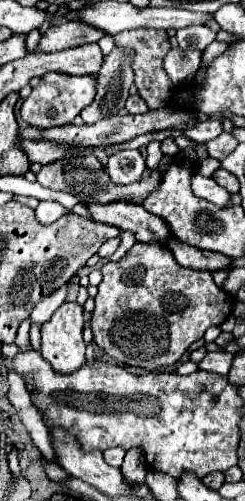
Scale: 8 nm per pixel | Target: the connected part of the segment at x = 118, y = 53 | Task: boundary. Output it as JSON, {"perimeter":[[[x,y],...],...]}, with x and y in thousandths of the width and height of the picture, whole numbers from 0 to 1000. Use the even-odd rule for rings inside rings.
{"perimeter":[[[473,90],[457,106],[424,114],[416,138],[400,146],[392,198],[327,226],[343,246],[359,250],[392,246],[506,218],[506,206],[522,198],[522,178],[547,170],[539,122],[547,122],[547,106],[514,102],[490,90]]]}

